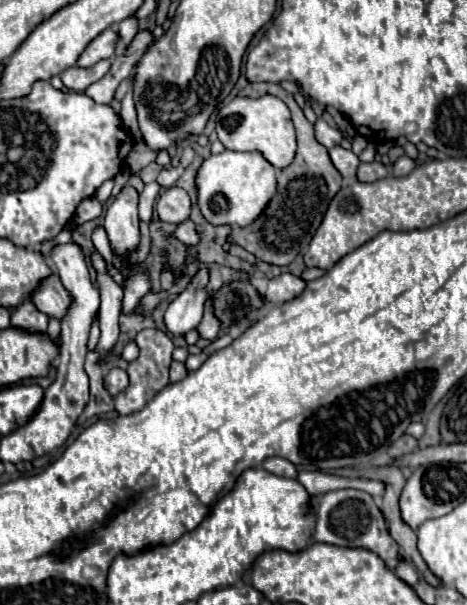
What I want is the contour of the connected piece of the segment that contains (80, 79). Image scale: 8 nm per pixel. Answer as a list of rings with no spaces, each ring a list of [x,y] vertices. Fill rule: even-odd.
[[[108,58],[108,60],[100,60],[100,62],[94,64],[92,68],[76,68],[76,66],[72,66],[72,68],[64,70],[64,72],[60,74],[60,78],[62,78],[62,82],[64,82],[64,86],[66,86],[68,90],[84,92],[90,84],[94,84],[94,82],[98,82],[102,76],[106,76],[106,72],[110,70],[110,64],[112,64],[112,60]]]

